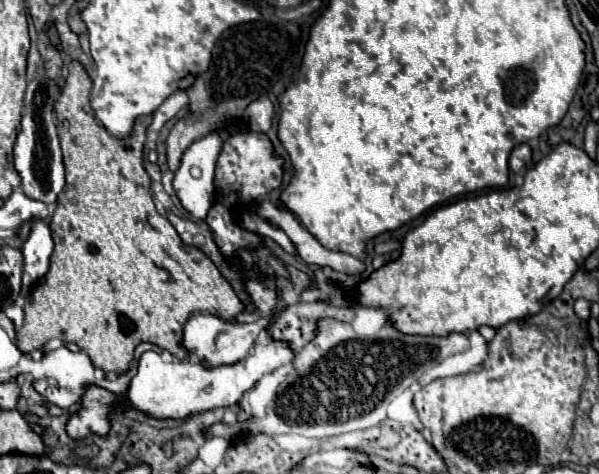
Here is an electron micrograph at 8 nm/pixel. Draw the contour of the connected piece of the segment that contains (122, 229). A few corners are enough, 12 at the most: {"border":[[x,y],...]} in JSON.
{"border":[[86,66],[54,104],[66,186],[16,344],[126,372],[244,306],[156,210],[152,116],[112,138]]}

